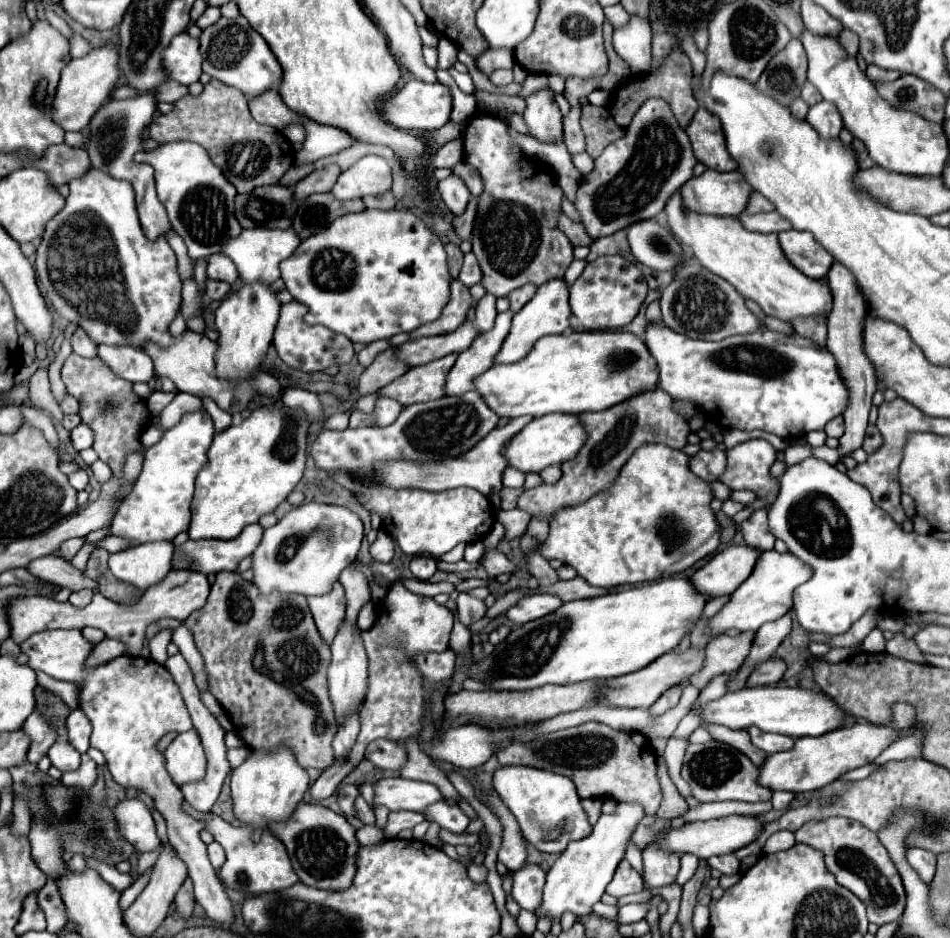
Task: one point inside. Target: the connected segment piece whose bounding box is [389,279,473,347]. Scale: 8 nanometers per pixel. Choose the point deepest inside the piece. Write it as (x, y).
(455, 312)

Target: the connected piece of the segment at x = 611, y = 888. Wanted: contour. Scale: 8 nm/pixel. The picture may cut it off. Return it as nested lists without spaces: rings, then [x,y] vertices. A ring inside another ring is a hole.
[[[623,859],[615,871],[613,881],[607,885],[607,893],[613,897],[623,897],[623,895],[631,895],[631,893],[639,893],[643,891],[643,879],[641,875],[629,865],[627,859]]]

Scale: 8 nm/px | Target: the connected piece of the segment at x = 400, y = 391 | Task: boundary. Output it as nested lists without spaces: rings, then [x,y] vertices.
[[[457,353],[435,359],[427,365],[411,367],[405,375],[391,381],[387,387],[379,391],[379,395],[387,395],[397,399],[401,405],[413,405],[423,401],[433,401],[443,397],[443,385],[449,369],[455,365]]]

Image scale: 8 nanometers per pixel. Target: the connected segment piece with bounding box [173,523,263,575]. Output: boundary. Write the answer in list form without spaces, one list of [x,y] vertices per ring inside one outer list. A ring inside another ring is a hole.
[[[259,523],[247,525],[239,537],[231,541],[185,541],[181,549],[173,553],[173,569],[193,569],[203,573],[235,571],[239,561],[249,557],[259,547],[263,527]]]

